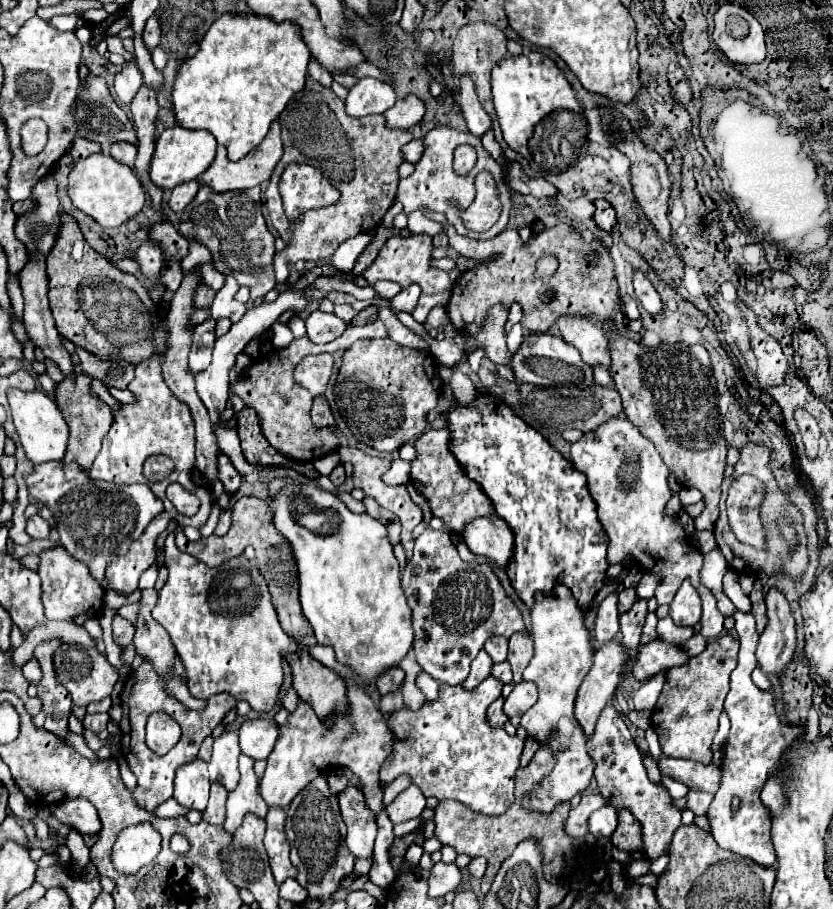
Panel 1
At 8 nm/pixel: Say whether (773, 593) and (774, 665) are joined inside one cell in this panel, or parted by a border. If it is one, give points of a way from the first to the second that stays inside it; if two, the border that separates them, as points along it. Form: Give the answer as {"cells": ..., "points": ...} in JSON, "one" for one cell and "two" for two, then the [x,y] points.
{"cells":"one","points":[[773,615],[773,664]]}

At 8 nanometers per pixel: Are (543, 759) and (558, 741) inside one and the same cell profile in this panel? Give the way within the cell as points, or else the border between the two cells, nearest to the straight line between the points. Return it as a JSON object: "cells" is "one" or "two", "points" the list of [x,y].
{"cells":"two","points":[[541,747],[547,746],[551,749],[555,758],[555,765],[553,765],[552,773],[545,780],[542,780],[538,786],[535,786]]}

